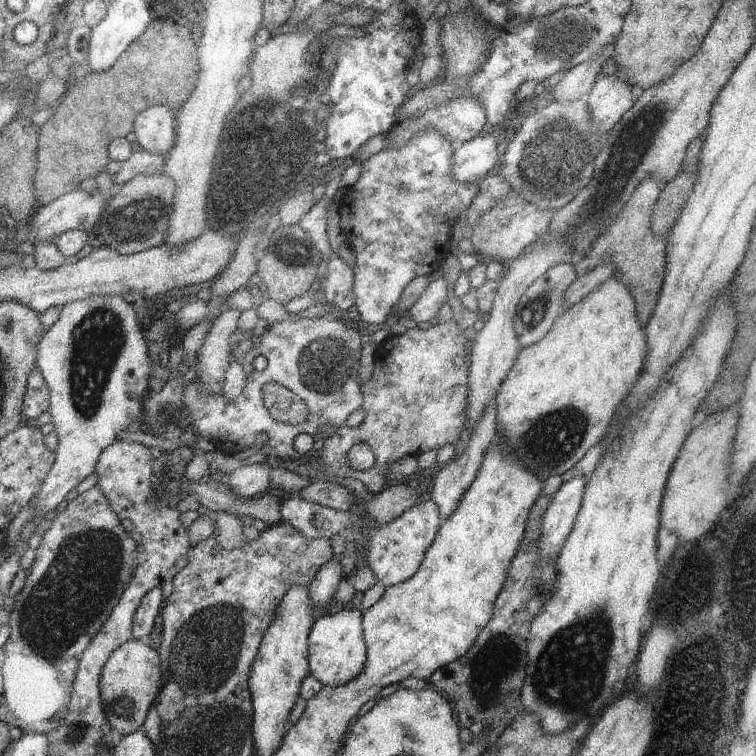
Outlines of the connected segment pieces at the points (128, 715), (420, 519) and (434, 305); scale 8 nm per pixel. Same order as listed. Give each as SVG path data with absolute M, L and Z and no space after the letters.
M132 638L114 649L102 669L99 684L102 708L114 732L126 736L140 730L145 723L148 711L161 689L160 663L158 651L138 639Z
M431 499L405 510L396 520L386 525L370 527L367 524L369 538L367 548L363 552L369 567L378 579L378 584L389 587L406 582L418 570L424 560L426 551L437 536L443 520L436 503Z
M443 278L430 283L418 300L407 311L416 322L434 321L438 310L446 304L448 282Z

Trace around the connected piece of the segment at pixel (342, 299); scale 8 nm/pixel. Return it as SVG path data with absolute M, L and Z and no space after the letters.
M339 256L322 264L321 278L324 278L324 290L319 294L324 294L321 301L334 304L340 310L348 310L354 304L354 279L353 270Z

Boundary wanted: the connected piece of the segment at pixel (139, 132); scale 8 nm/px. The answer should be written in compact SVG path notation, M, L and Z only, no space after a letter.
M152 105L138 113L133 127L138 144L146 152L166 157L175 145L176 111L166 105Z

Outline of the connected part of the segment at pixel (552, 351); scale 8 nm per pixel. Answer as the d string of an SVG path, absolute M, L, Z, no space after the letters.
M614 276L603 282L598 288L594 289L588 296L580 302L571 306L566 312L554 319L552 328L538 341L527 347L522 347L518 353L514 366L508 372L507 377L502 381L501 387L495 398L495 409L497 410L497 438L507 441L507 445L513 451L513 455L520 458L520 462L532 470L540 480L546 480L549 476L564 474L576 466L582 457L592 446L598 444L606 434L610 421L614 418L614 413L620 404L623 404L630 387L638 378L643 367L646 354L647 342L645 341L645 328L642 327L637 319L636 303L628 289Z

